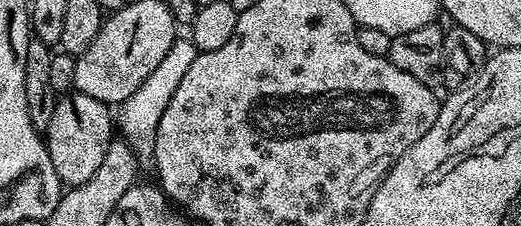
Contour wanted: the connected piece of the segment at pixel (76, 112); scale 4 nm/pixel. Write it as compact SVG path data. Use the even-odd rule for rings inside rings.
M78 91L62 94L58 98L55 113L51 113L51 125L44 128L43 138L49 148L51 165L55 165L55 173L59 173L66 188L91 181L103 157L107 157L107 149L115 138L115 119L109 116L109 111L106 104Z

